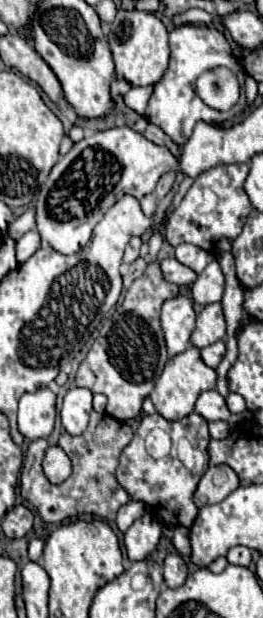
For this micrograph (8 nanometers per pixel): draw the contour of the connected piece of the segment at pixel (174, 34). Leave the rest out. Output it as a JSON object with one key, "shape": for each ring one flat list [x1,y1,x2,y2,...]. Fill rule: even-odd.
{"shape":[[187,24,173,29,169,33,169,45,171,45,171,61,169,61,169,69,163,75,163,79,153,87,153,95,149,99,149,107,145,111,145,117,157,125,159,129,163,129,177,145,181,146,193,135,193,125,197,121,205,121,211,125,223,125,225,121,231,121,233,117,239,117,246,107,246,96,244,92,245,71,241,67,241,63,233,57,231,53,231,45,225,39,223,31,215,29,215,27,197,27,197,25],[213,67,229,67,241,84,240,99,237,105,229,111,229,113,221,113,215,111,211,107,207,107,201,97,195,91,195,81,197,77]]}

